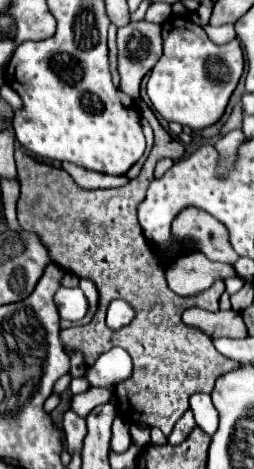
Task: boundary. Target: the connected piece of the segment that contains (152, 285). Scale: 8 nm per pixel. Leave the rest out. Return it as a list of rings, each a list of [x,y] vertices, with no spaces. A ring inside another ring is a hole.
[[[140,101],[140,109],[142,117],[148,119],[154,129],[156,143],[140,175],[120,189],[86,191],[78,187],[64,169],[36,161],[32,155],[18,149],[16,169],[22,183],[18,223],[22,229],[36,231],[40,239],[44,239],[54,263],[80,279],[92,279],[98,287],[100,305],[96,317],[84,327],[62,329],[62,343],[70,349],[82,351],[86,365],[94,365],[96,359],[112,347],[126,349],[134,361],[134,373],[116,387],[118,409],[130,423],[146,421],[150,427],[160,427],[162,433],[168,435],[190,407],[188,397],[198,391],[212,393],[212,383],[220,375],[234,371],[238,363],[220,355],[214,349],[210,335],[182,321],[182,313],[190,307],[219,311],[219,299],[225,291],[224,281],[218,279],[210,289],[190,297],[172,293],[166,283],[164,265],[140,229],[136,207],[144,201],[146,189],[154,179],[156,161],[162,157],[180,159],[184,155],[182,143],[158,123],[156,115],[144,101]],[[118,297],[136,309],[136,317],[128,327],[112,331],[106,327],[106,312],[108,303]]]

